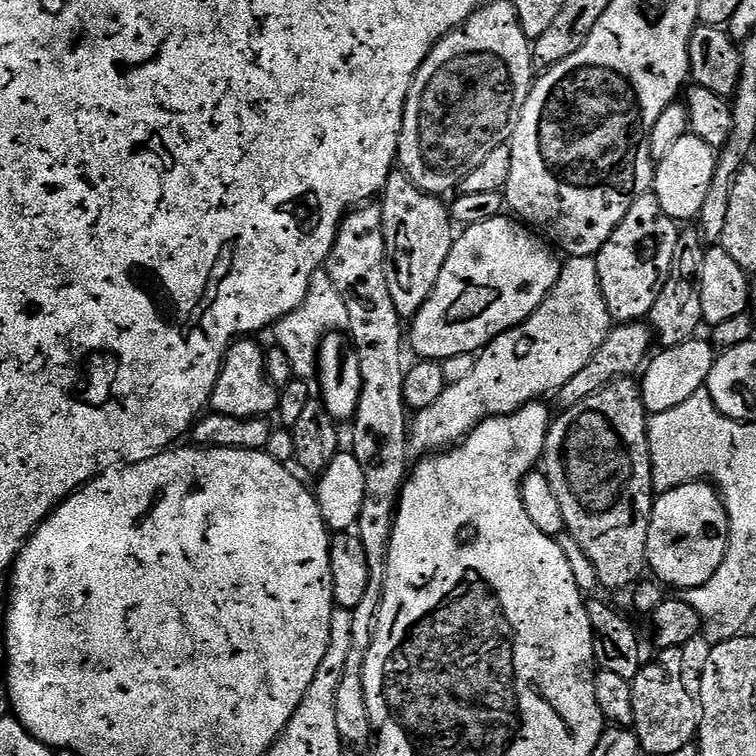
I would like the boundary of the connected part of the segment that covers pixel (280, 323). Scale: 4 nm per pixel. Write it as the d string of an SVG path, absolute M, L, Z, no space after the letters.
M323 270L316 272L310 278L310 286L306 290L306 298L302 306L298 306L298 310L277 320L274 325L275 347L281 348L286 354L295 379L311 381L317 375L320 341L328 333L343 329L347 322L346 302L342 302L334 282L330 282L330 274Z

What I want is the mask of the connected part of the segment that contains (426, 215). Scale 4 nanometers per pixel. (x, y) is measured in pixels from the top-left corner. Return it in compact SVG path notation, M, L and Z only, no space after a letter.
M393 170L384 184L379 201L384 235L384 273L390 298L394 300L394 310L402 318L418 314L434 290L434 282L438 282L438 274L442 274L442 266L452 249L454 225L444 202L441 197L418 190L418 186L399 170Z

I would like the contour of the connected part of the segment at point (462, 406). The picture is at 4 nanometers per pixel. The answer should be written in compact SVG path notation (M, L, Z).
M569 256L561 263L560 273L550 290L550 294L540 303L538 310L530 314L518 326L514 326L501 336L495 336L485 348L480 349L474 362L474 370L462 378L462 382L450 384L445 388L442 398L426 410L415 413L410 424L410 448L416 454L435 454L457 445L461 438L468 435L476 425L492 416L509 416L524 404L533 403L544 395L560 391L590 358L608 333L612 331L614 321L608 313L602 290L598 283L596 261L591 256Z

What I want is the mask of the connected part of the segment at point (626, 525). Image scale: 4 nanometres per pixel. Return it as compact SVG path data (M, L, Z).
M625 378L622 380L611 380L605 388L599 388L590 398L582 398L574 406L563 409L561 416L551 421L548 425L548 437L544 443L544 454L542 457L542 469L544 476L548 479L547 491L556 497L560 507L560 522L565 533L574 538L574 541L585 552L586 558L593 564L597 572L599 587L631 589L645 575L646 561L648 558L648 531L650 530L650 518L652 517L652 505L654 503L654 489L652 487L652 459L650 458L650 446L648 445L648 422L649 413L644 410L644 398L640 395L640 386L635 379Z

